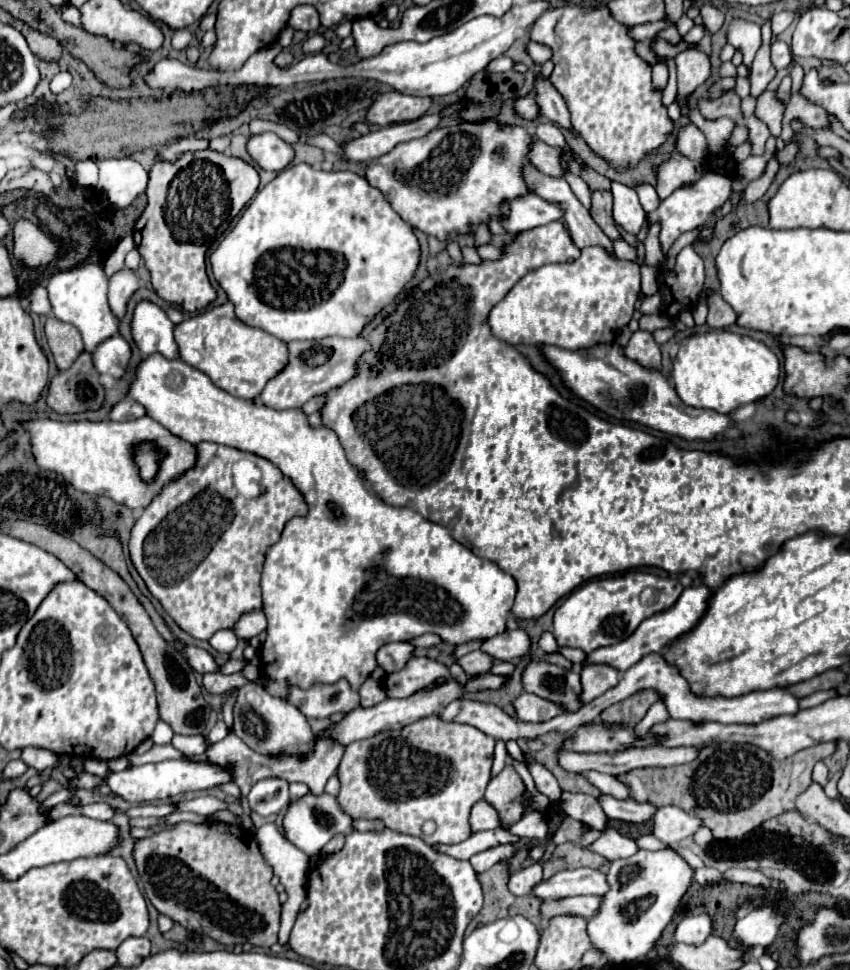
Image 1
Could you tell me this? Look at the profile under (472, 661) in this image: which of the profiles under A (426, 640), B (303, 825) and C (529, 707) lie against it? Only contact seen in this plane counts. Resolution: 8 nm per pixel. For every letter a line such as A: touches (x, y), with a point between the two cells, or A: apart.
A: apart
B: apart
C: apart

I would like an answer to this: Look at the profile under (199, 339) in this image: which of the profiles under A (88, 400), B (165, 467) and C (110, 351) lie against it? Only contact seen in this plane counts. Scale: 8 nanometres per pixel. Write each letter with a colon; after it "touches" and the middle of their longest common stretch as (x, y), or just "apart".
A: apart
B: apart
C: apart

